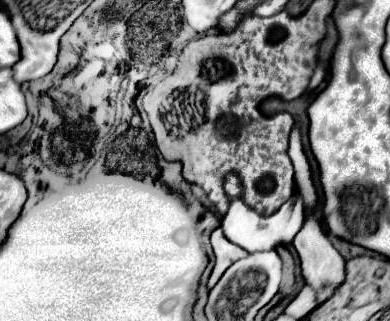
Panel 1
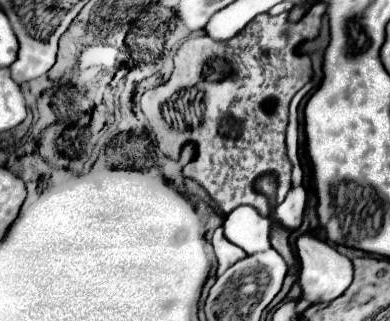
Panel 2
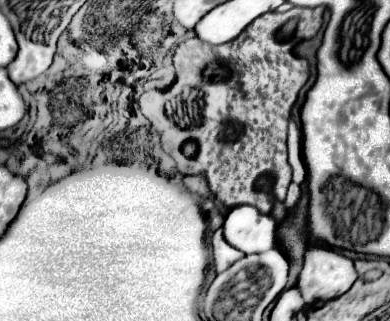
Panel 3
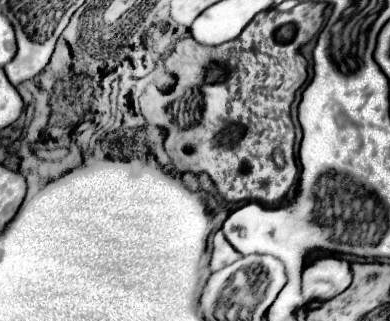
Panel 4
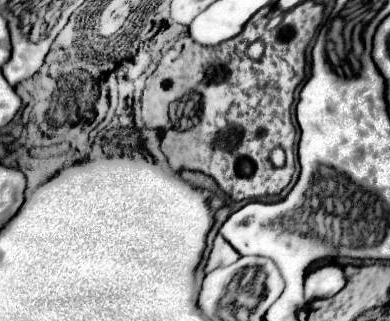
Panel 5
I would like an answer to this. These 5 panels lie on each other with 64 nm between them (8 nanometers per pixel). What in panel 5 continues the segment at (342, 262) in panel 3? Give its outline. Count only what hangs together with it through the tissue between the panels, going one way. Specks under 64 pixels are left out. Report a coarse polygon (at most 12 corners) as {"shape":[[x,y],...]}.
{"shape":[[328,264],[306,276],[308,302],[344,288],[342,268]]}

